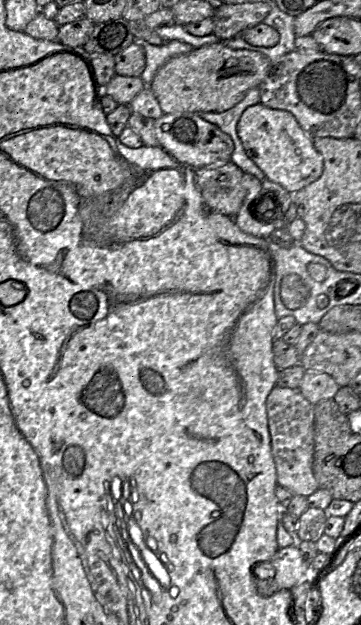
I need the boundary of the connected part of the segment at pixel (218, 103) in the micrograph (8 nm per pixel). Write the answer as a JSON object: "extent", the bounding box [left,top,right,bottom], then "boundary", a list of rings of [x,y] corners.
{"extent":[149,44,271,114],"boundary":[[[209,44],[171,58],[157,71],[149,88],[164,114],[224,112],[237,105],[249,90],[258,88],[271,67],[262,53]]]}

